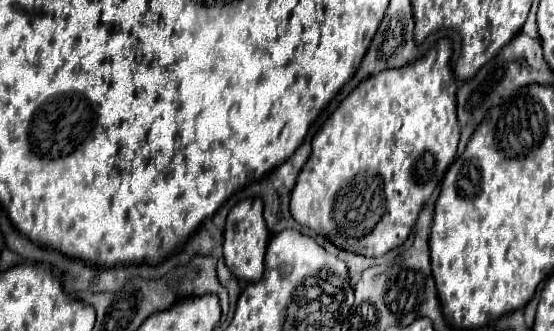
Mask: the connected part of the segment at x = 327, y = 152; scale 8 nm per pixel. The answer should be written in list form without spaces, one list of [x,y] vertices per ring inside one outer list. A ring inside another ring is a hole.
[[[444,37],[414,63],[384,69],[364,79],[364,83],[338,105],[314,137],[312,155],[292,189],[290,213],[296,223],[364,257],[382,257],[408,239],[422,205],[440,185],[456,157],[460,125],[456,119],[452,51],[452,41]]]

